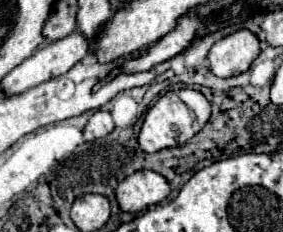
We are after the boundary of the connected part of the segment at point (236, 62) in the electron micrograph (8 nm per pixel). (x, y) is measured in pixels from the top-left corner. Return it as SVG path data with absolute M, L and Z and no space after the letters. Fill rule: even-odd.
M249 29L225 35L209 49L209 67L217 77L233 77L247 71L259 55L259 39Z

